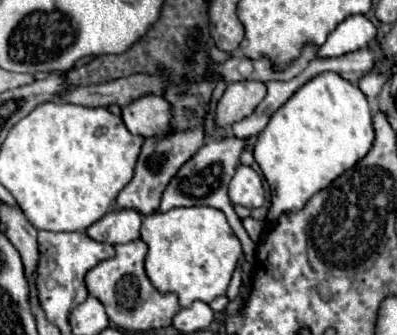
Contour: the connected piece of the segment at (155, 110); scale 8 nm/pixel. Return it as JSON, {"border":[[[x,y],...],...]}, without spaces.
{"border":[[[141,96],[123,108],[123,122],[131,134],[143,138],[167,136],[173,132],[171,104],[163,96]]]}

